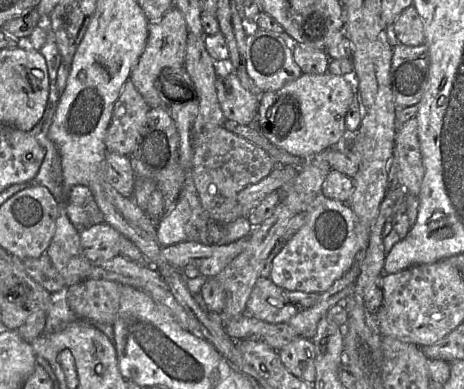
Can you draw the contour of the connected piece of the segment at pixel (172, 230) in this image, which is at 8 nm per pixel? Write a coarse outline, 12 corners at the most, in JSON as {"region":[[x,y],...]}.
{"region":[[179,194],[157,226],[163,247],[186,240],[191,215]]}

